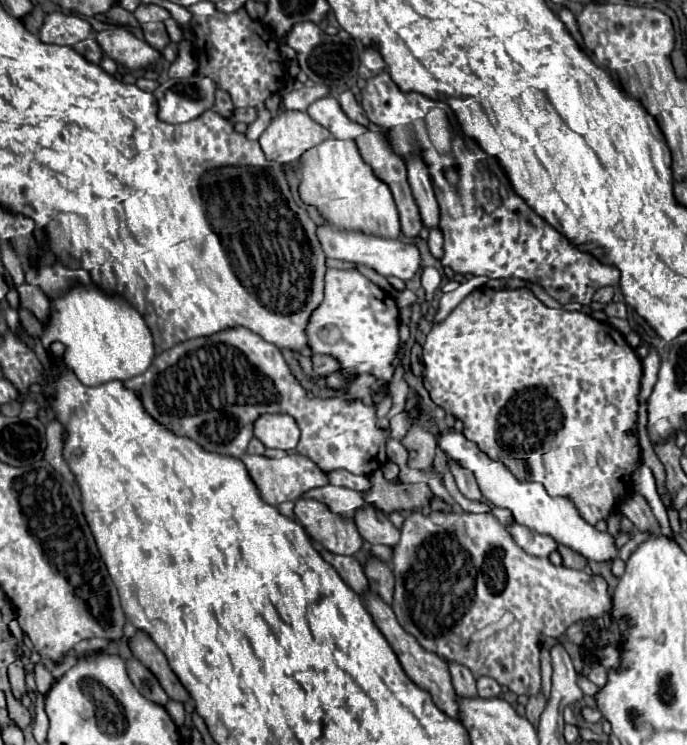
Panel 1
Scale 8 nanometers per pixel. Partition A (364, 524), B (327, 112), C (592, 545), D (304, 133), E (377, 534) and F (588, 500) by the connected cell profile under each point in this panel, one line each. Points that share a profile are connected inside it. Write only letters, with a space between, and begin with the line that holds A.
A E
B
C
D
F

